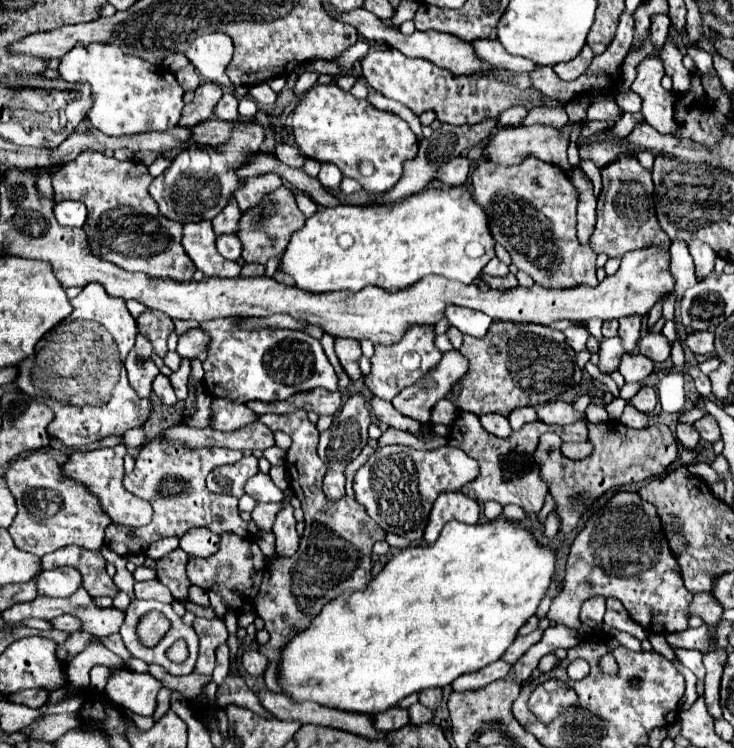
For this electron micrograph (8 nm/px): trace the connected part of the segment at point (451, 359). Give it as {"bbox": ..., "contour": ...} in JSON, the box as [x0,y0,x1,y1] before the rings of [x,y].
{"bbox":[392,351,468,423],"contour":[[[446,351],[436,365],[436,369],[428,371],[422,379],[418,379],[412,387],[400,391],[392,405],[406,417],[420,419],[422,423],[430,421],[430,409],[436,401],[444,399],[452,389],[452,383],[458,381],[468,371],[468,359],[460,355],[460,351]]]}

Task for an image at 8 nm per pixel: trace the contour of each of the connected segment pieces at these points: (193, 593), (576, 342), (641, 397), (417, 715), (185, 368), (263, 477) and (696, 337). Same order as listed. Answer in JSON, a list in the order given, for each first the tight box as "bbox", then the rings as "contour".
[{"bbox":[188,585,208,607],"contour":[[[192,585],[190,591],[188,591],[188,601],[196,603],[196,605],[204,605],[204,607],[208,607],[208,593],[206,593],[204,589]]]},{"bbox":[564,325,588,351],"contour":[[[570,325],[570,327],[564,331],[564,335],[566,335],[566,339],[568,339],[568,345],[570,345],[574,351],[586,349],[586,341],[588,341],[588,329],[586,329],[586,327]]]},{"bbox":[630,387,658,413],"contour":[[[642,387],[632,399],[630,399],[630,403],[638,409],[638,411],[642,411],[642,413],[650,413],[650,411],[654,411],[654,407],[656,407],[656,403],[658,403],[658,395],[656,395],[656,391],[654,391],[654,387]]]},{"bbox":[408,703,434,725],"contour":[[[420,703],[412,705],[412,707],[408,709],[408,713],[410,713],[410,723],[412,723],[412,725],[422,725],[422,723],[430,723],[430,721],[432,721],[432,717],[434,717],[434,713],[432,713],[430,709],[422,707]]]},{"bbox":[170,359,190,399],"contour":[[[182,359],[178,371],[174,371],[170,375],[170,381],[172,381],[172,387],[176,391],[176,397],[178,399],[186,399],[188,397],[188,377],[190,377],[190,359]]]},{"bbox":[244,473,282,503],"contour":[[[256,473],[252,479],[248,479],[248,483],[244,485],[244,491],[254,497],[258,503],[268,503],[268,501],[282,501],[282,491],[274,485],[274,481],[270,479],[270,475],[266,473]]]},{"bbox":[686,331,714,357],"contour":[[[696,331],[686,337],[686,345],[692,349],[692,353],[710,357],[714,353],[714,335],[708,331]]]}]

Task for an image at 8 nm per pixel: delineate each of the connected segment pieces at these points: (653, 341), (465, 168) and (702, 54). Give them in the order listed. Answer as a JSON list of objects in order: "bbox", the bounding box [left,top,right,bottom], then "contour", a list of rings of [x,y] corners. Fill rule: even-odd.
[{"bbox":[638,333,670,363],"contour":[[[648,333],[640,339],[638,349],[642,355],[650,357],[654,363],[664,363],[670,357],[670,343],[662,333]]]},{"bbox":[436,157,470,185],"contour":[[[456,157],[456,159],[450,159],[446,165],[440,167],[440,171],[436,173],[436,179],[444,181],[446,185],[462,185],[462,183],[466,183],[468,175],[470,175],[468,159]]]},{"bbox":[686,45,714,73],"contour":[[[688,45],[686,51],[688,51],[688,55],[692,57],[692,61],[696,63],[696,67],[700,67],[702,73],[706,73],[706,71],[708,71],[708,73],[714,71],[714,67],[712,67],[712,55],[710,55],[708,51],[700,49],[698,45]]]}]

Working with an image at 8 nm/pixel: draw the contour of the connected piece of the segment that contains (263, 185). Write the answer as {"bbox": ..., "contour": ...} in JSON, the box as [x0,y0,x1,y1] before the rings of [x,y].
{"bbox":[236,173,282,211],"contour":[[[275,173],[246,177],[244,183],[240,185],[240,191],[236,191],[236,201],[238,201],[240,209],[246,211],[246,209],[250,209],[250,205],[254,205],[254,203],[258,205],[264,193],[270,193],[280,185],[282,185],[282,179]]]}

